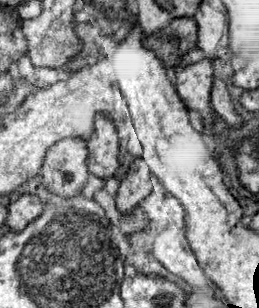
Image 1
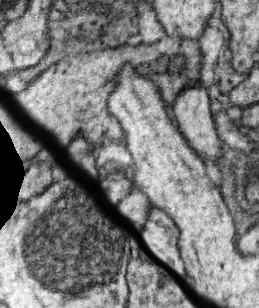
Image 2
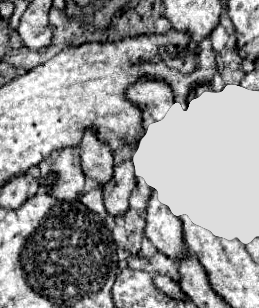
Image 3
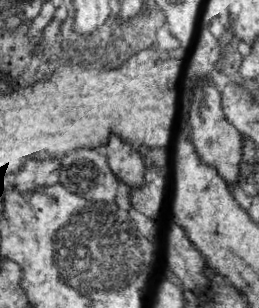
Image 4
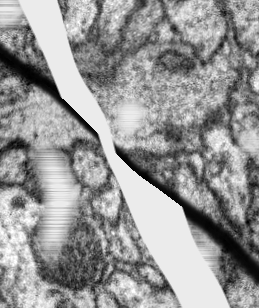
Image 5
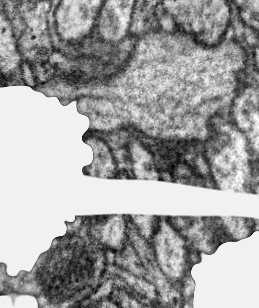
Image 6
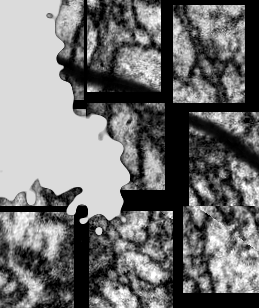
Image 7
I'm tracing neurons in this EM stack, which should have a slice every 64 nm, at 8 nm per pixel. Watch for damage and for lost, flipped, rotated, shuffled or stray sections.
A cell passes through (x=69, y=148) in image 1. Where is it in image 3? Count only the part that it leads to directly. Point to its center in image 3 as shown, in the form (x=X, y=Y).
(x=61, y=177)

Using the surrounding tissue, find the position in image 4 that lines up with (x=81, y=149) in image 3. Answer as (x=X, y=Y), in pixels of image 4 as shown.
(x=109, y=144)

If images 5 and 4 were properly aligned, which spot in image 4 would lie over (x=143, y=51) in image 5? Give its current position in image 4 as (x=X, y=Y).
(x=146, y=58)

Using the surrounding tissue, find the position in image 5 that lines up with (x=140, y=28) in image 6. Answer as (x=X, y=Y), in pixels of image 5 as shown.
(x=138, y=45)

